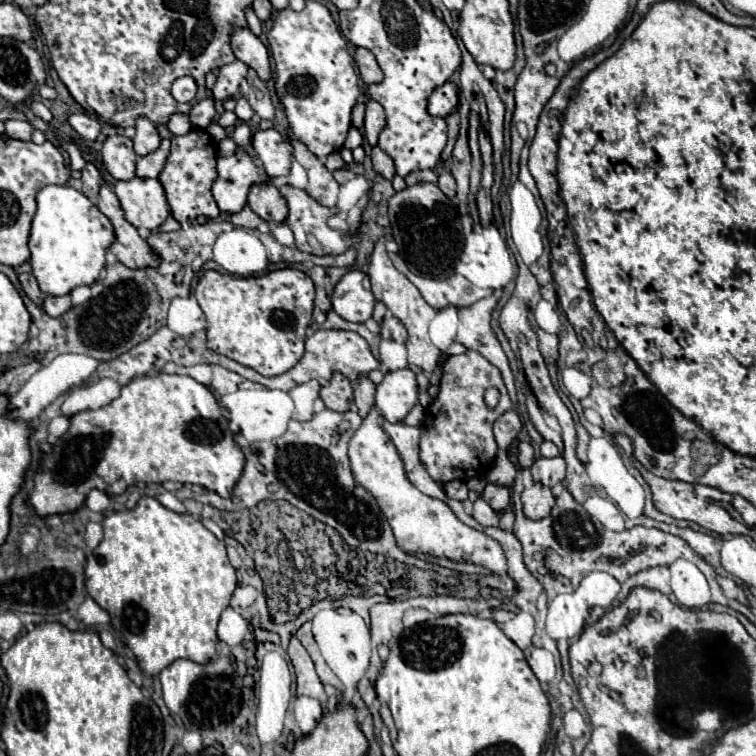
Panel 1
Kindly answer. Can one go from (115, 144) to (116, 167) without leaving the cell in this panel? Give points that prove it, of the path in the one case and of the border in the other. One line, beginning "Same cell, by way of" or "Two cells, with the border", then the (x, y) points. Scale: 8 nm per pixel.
Same cell, by way of (109, 156)

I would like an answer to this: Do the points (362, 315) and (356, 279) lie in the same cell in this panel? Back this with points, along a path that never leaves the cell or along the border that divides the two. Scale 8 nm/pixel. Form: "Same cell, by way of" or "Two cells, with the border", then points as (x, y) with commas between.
Same cell, by way of (366, 313), (358, 303)

